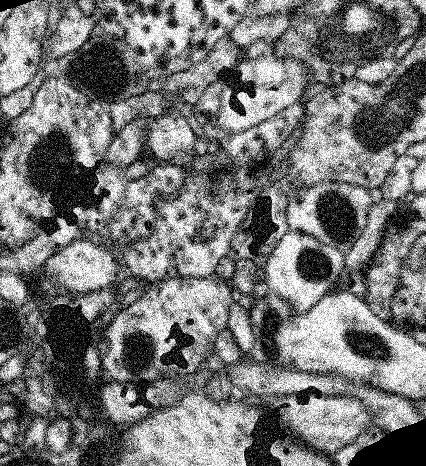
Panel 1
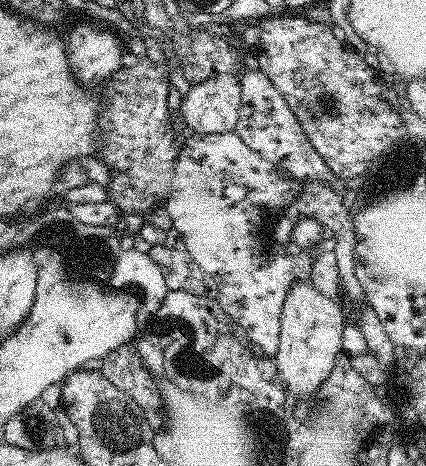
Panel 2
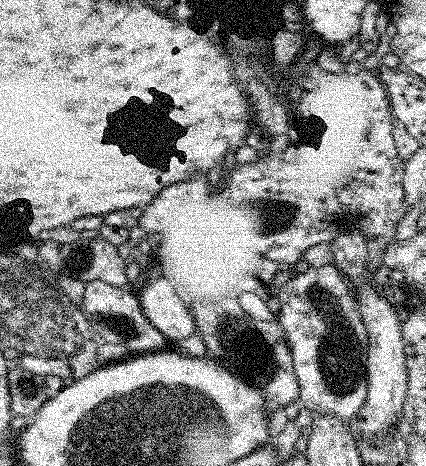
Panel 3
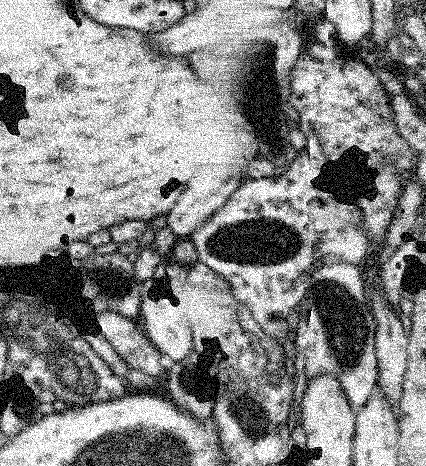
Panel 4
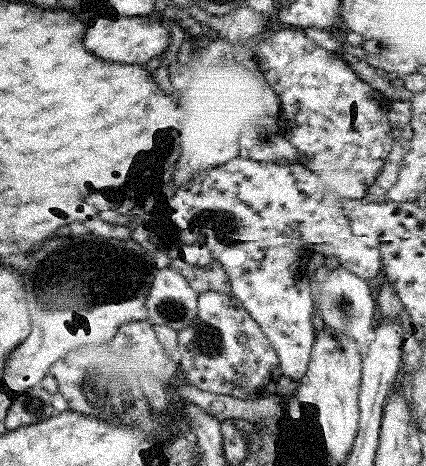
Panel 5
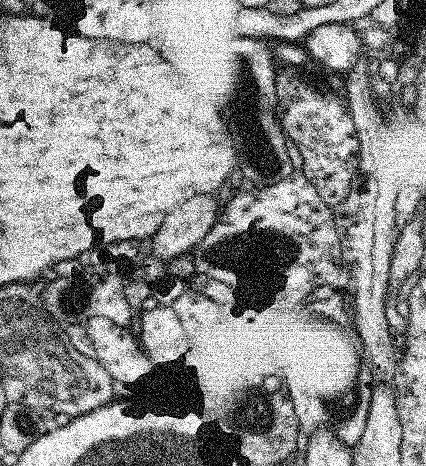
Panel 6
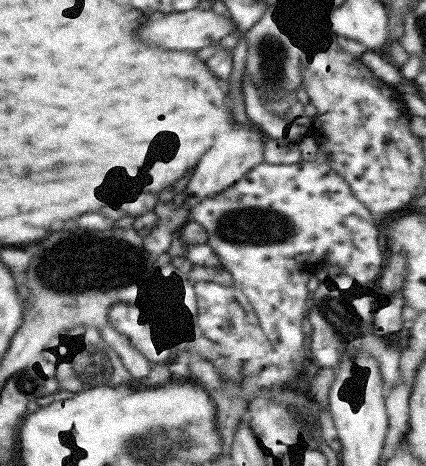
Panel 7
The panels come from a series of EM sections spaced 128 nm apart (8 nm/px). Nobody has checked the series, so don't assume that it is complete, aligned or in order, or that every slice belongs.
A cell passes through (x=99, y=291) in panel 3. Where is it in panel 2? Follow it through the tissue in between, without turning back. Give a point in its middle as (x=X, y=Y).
(x=124, y=367)

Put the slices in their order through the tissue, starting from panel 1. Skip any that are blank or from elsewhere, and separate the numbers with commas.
1, 2, 5, 7, 4, 6, 3

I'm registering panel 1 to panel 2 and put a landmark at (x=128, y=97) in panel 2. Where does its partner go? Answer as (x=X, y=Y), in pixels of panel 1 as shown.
(x=127, y=347)

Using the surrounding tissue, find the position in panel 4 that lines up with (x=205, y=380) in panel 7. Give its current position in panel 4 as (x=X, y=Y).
(x=164, y=403)

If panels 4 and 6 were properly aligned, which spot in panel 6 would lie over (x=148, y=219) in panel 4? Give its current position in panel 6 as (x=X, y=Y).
(x=138, y=232)

